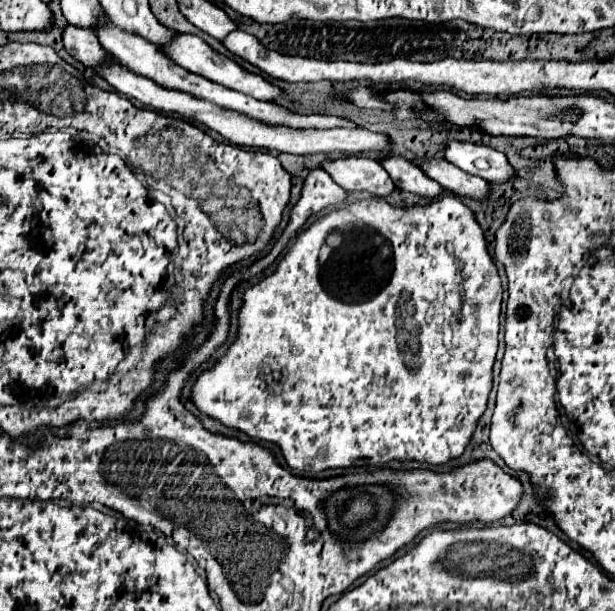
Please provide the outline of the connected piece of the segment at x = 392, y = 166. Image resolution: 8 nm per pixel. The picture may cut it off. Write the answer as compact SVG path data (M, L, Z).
M391 155L391 157L385 157L381 165L387 169L397 189L403 189L413 195L427 197L427 199L437 199L445 191L437 181L429 179L417 165L409 163L405 157Z

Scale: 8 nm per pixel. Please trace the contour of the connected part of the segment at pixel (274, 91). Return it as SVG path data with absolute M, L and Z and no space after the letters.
M179 33L175 41L171 41L169 45L165 45L165 55L169 59L173 59L177 65L189 69L191 73L197 73L209 81L215 81L227 89L233 89L233 91L239 91L239 93L245 93L249 97L255 97L255 99L261 99L261 101L275 101L275 99L283 99L287 97L283 89L279 89L277 85L269 83L267 79L263 79L261 75L257 73L249 73L247 69L243 69L237 61L213 51L201 37L197 35L187 35L187 33Z

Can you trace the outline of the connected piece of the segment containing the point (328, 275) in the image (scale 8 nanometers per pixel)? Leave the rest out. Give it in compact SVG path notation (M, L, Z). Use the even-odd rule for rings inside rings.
M379 197L351 203L341 211L331 211L311 227L299 231L277 271L265 277L259 285L253 285L245 291L245 303L239 315L239 339L229 347L229 351L217 361L213 369L199 375L191 399L203 413L227 427L241 429L252 440L277 443L287 465L297 471L349 467L357 459L371 459L373 465L387 463L391 459L415 459L433 465L445 463L465 451L469 437L485 411L491 391L493 361L499 343L497 335L501 295L501 279L497 275L493 259L487 253L483 231L475 221L471 209L467 209L459 197L441 197L427 207L411 209L393 207Z

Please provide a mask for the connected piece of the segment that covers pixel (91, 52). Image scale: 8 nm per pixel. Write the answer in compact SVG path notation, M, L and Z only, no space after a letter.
M67 25L63 33L63 45L69 55L73 55L89 69L93 69L93 65L97 65L101 57L105 57L105 61L113 59L111 53L105 53L105 49L101 49L101 43L97 41L97 35L93 33L93 29Z

